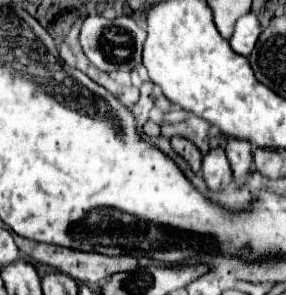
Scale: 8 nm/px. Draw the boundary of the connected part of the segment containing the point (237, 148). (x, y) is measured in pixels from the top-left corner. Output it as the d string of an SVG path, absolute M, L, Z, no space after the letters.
M229 137L229 139L227 139L225 153L227 153L227 157L229 157L229 163L231 163L235 181L237 181L237 185L241 185L243 179L245 179L245 175L253 169L251 143L249 143L249 141L235 139L235 137Z

